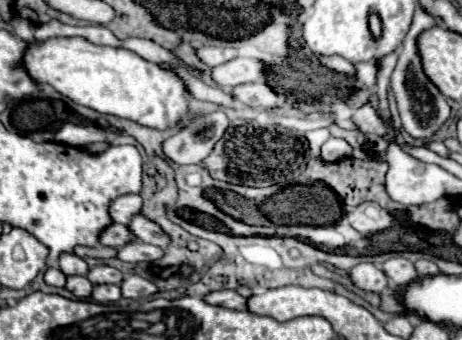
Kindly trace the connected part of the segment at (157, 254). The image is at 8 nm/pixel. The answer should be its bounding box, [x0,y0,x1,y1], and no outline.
[118,240,162,264]

